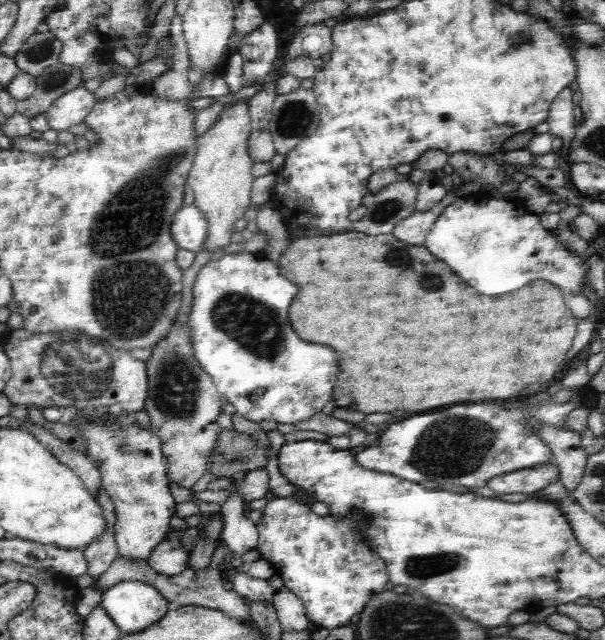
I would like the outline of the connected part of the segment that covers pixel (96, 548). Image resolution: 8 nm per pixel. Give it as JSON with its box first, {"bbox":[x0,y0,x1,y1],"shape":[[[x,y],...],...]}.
{"bbox":[84,486,118,579],"shape":[[[103,486],[98,489],[97,500],[105,508],[105,520],[107,520],[107,529],[95,537],[88,547],[84,550],[85,558],[88,561],[88,574],[93,579],[101,577],[111,563],[118,557],[118,548],[114,536],[114,523],[116,522],[115,513],[113,512],[110,499],[108,499],[107,492],[104,491]]]}

